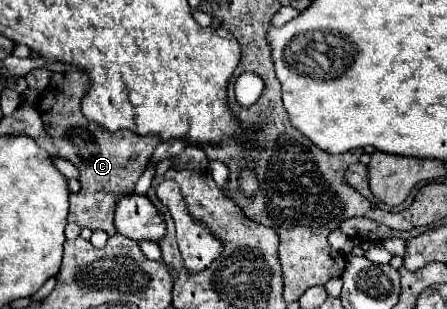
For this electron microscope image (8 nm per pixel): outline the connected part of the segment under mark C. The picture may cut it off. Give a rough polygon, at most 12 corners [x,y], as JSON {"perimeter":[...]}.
{"perimeter":[[55,73],[37,103],[83,185],[69,221],[115,235],[159,137],[81,113],[85,73]]}

